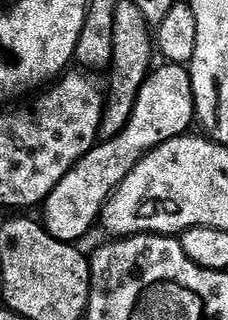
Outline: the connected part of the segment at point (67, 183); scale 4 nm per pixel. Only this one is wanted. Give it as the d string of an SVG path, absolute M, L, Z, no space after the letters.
M164 63L161 66L161 69L153 68L146 77L144 86L138 91L133 114L130 115L129 122L126 123L122 133L109 141L99 142L89 153L82 155L82 159L78 159L75 167L60 180L58 187L54 187L54 191L50 191L50 195L42 203L42 210L44 209L42 224L54 239L69 243L80 243L80 240L92 228L97 228L100 213L104 209L105 203L110 199L110 195L120 186L122 179L126 179L126 175L130 175L130 171L134 171L134 167L141 159L162 143L166 143L175 137L183 137L191 130L188 128L194 125L196 115L196 104L192 98L191 72L182 65Z

